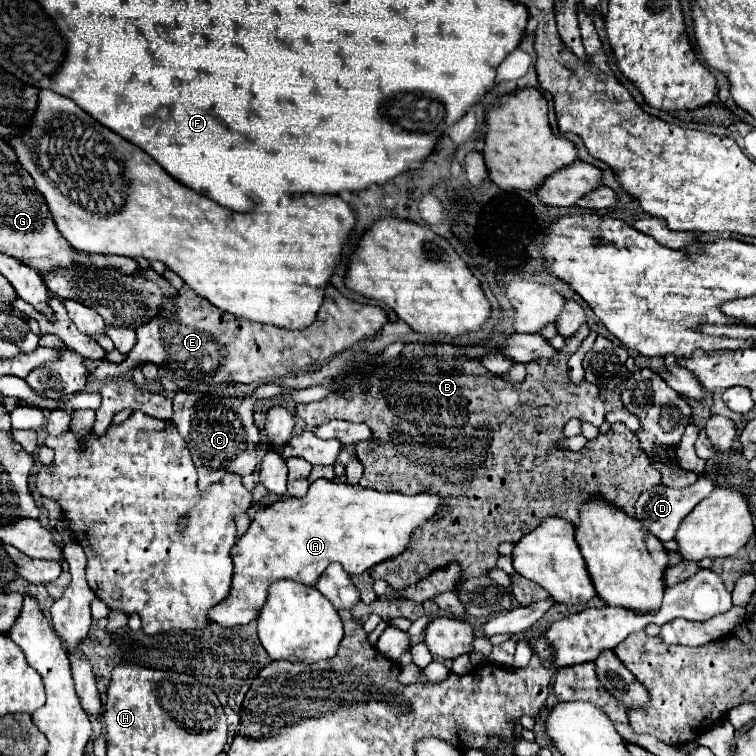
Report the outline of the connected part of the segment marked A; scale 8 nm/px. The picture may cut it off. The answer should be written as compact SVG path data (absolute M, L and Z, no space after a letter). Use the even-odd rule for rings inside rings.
M315 480L309 486L309 492L303 498L281 498L275 504L259 510L249 526L249 530L237 538L237 544L231 548L233 560L233 582L229 596L213 606L207 614L209 622L215 622L225 628L249 624L259 616L261 606L267 600L267 588L281 578L291 578L295 582L303 582L307 586L315 586L319 576L331 562L339 562L349 576L363 574L371 566L395 558L403 552L403 548L411 542L413 530L429 520L435 512L439 512L441 500L435 494L415 494L405 496L399 492L377 492L349 484L335 484L331 480Z

